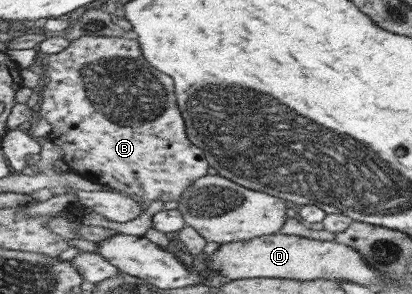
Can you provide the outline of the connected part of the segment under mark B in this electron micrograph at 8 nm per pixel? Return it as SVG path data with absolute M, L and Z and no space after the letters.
M82 36L72 41L70 46L63 52L49 55L47 66L47 75L50 79L40 90L40 102L37 108L41 115L52 123L54 130L50 134L50 139L62 148L62 152L64 152L63 161L70 167L70 170L99 184L113 186L118 191L125 191L128 194L140 196L148 202L151 200L161 200L162 202L182 200L184 192L190 186L194 186L194 182L209 176L211 165L209 164L208 157L198 145L195 145L189 139L185 116L177 104L176 86L173 77L153 68L146 61L140 42L137 39L126 40L126 38L122 37Z

